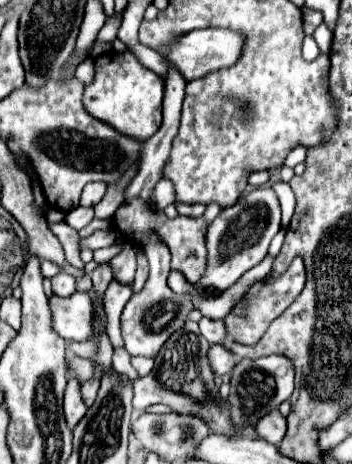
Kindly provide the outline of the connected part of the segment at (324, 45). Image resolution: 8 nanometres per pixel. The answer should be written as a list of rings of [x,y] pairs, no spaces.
[[[320,24],[320,26],[316,28],[316,32],[314,32],[314,38],[316,38],[316,42],[318,42],[320,52],[322,52],[322,54],[328,54],[328,50],[330,50],[330,40],[332,40],[332,32],[330,32],[324,24]]]

